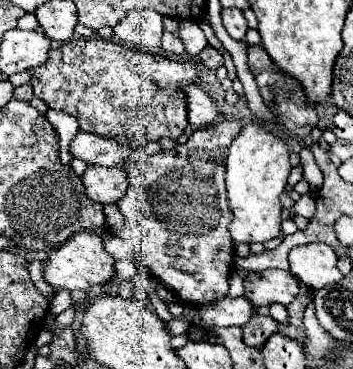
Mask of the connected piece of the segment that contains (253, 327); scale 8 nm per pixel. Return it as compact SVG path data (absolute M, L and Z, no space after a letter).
M255 313L249 323L243 325L243 341L249 347L261 347L273 333L277 333L277 321L273 321L269 315Z

